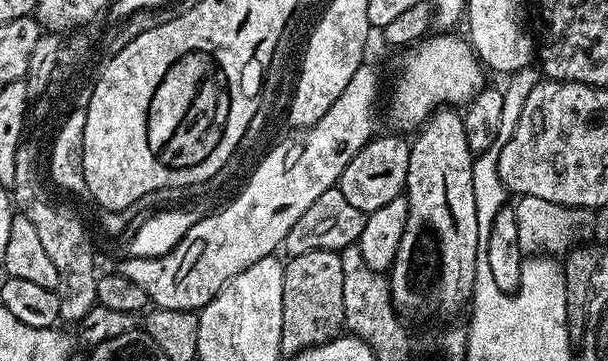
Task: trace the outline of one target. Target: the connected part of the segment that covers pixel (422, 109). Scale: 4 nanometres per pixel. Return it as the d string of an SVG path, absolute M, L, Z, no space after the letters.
M431 34L405 52L407 55L402 59L402 68L394 79L394 92L390 95L390 123L394 126L391 128L402 133L413 132L435 111L447 105L458 105L454 103L466 105L487 86L487 72L470 46L469 38L462 36L461 39L456 34Z

